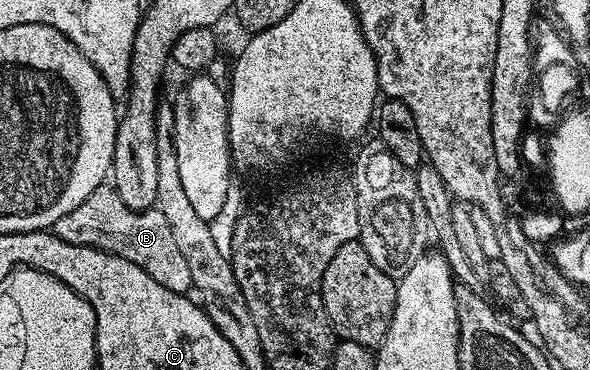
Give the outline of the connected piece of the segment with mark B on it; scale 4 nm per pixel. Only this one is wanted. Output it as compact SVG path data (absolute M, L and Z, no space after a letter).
M111 183L99 184L94 194L82 202L82 206L70 214L62 214L54 225L54 231L58 238L71 244L91 244L94 248L115 252L117 256L142 266L142 270L146 270L154 282L162 282L166 290L187 293L192 288L190 266L186 266L186 258L182 258L170 225L159 208L153 206L143 212L134 212L126 206L126 202L122 202Z

